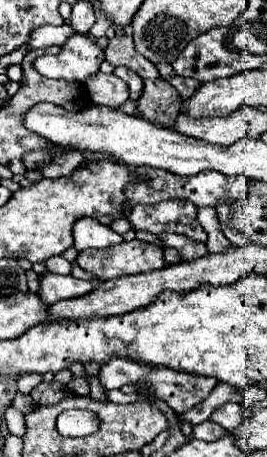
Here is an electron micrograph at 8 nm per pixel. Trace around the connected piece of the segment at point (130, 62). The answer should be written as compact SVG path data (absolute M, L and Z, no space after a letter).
M128 35L114 37L114 39L110 39L110 43L106 47L106 61L112 63L114 67L124 65L124 67L132 69L136 75L140 75L142 79L160 79L160 73L154 67L154 63L144 59L144 55L140 55L134 49L136 47L134 47L132 37L128 37Z

